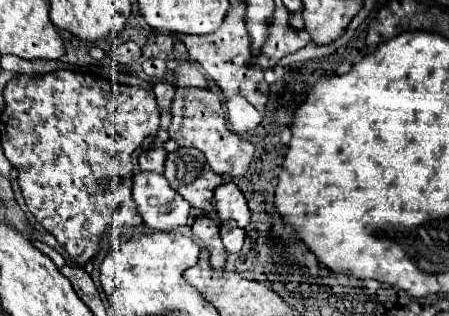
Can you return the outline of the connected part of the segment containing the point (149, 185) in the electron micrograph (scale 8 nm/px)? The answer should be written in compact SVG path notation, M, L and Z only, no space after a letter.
M139 172L133 176L133 200L143 224L155 232L175 232L187 224L191 206L175 192L163 174Z

